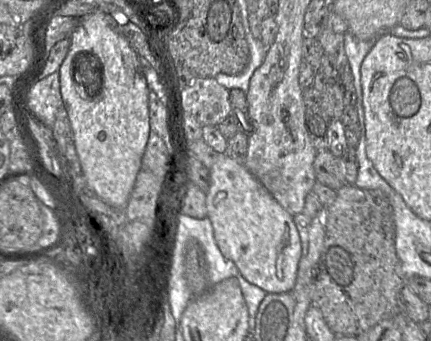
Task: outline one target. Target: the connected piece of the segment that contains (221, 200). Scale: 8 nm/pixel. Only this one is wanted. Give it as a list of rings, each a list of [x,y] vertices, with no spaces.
[[[226,154],[219,156],[210,169],[206,207],[222,255],[236,265],[248,282],[267,293],[280,294],[292,290],[302,253],[293,216],[272,197],[244,164]]]

